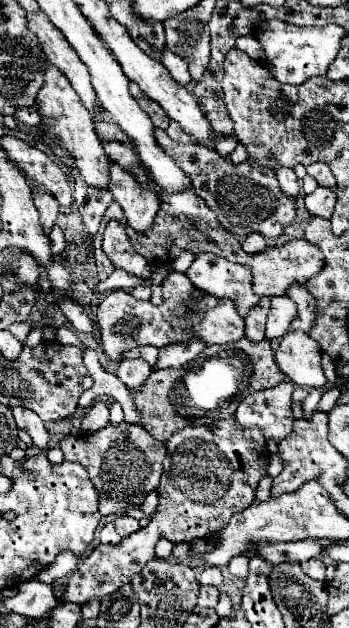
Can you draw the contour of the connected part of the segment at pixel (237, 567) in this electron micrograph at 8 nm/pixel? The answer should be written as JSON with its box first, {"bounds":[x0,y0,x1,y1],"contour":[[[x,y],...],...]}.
{"bounds":[228,555,248,579],"contour":[[[238,555],[230,561],[228,565],[228,571],[234,575],[234,577],[240,577],[240,579],[246,579],[248,577],[248,557],[246,555]]]}

